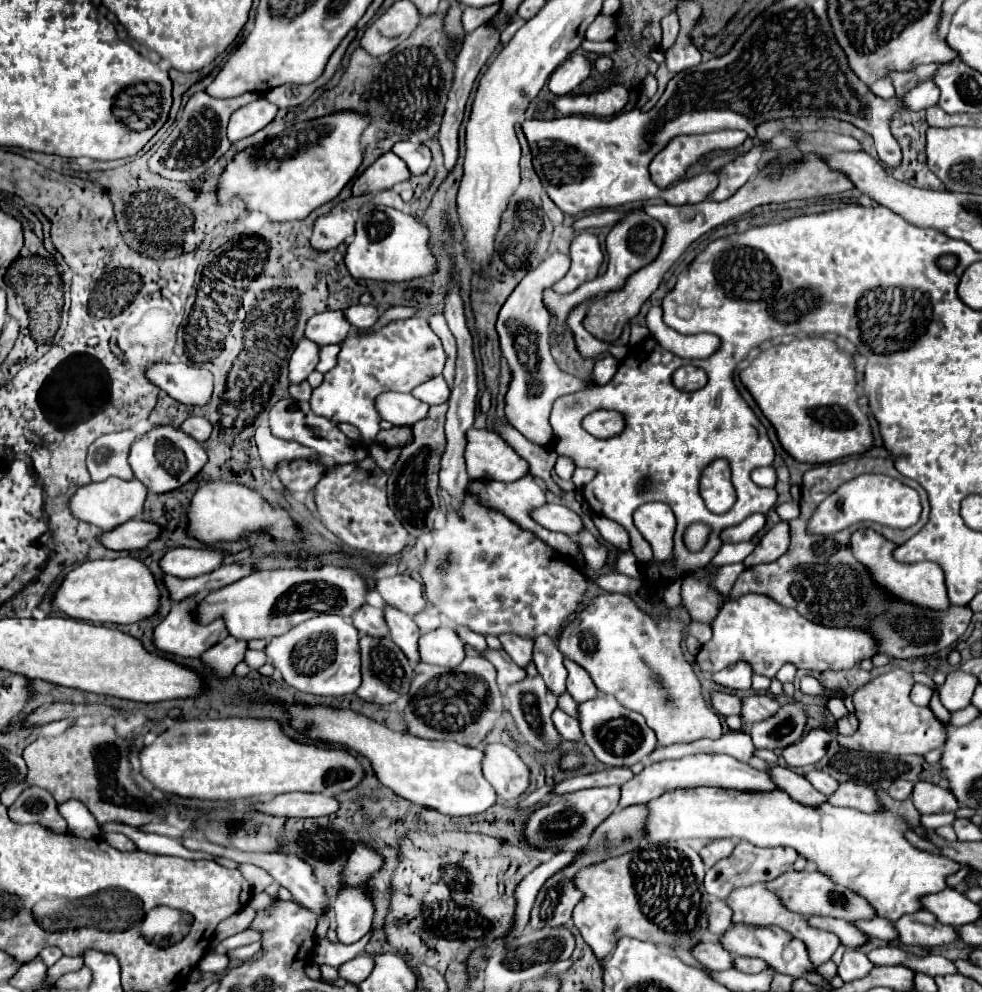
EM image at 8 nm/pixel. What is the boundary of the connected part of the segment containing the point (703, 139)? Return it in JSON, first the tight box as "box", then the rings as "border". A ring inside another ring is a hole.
{"box":[651,130,743,188],"border":[[[715,130],[707,134],[675,136],[651,162],[651,180],[659,188],[669,188],[691,164],[713,150],[733,150],[743,144],[743,130]]]}

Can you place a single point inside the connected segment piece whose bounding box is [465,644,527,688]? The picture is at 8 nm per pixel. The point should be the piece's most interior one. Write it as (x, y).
(507, 671)

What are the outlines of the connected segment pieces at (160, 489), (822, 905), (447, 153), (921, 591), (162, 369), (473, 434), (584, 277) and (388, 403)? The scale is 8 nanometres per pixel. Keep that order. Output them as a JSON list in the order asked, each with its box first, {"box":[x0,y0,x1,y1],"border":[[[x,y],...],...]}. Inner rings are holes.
[{"box":[129,424,207,494],"border":[[[157,424],[145,436],[137,438],[129,452],[129,464],[135,472],[135,478],[155,494],[163,494],[183,486],[203,468],[205,462],[207,462],[207,454],[197,440],[187,436],[179,428],[161,426],[161,424]]]},{"box":[767,870,877,922],"border":[[[789,870],[783,876],[775,878],[773,882],[767,882],[769,888],[773,888],[775,894],[783,900],[783,904],[803,916],[833,916],[833,918],[843,918],[847,922],[857,922],[857,920],[871,920],[877,916],[873,906],[853,890],[835,884],[827,874],[819,870]]]},{"box":[439,20,509,172],"border":[[[493,20],[481,24],[481,26],[475,28],[471,34],[467,34],[465,44],[463,44],[463,50],[461,50],[461,54],[457,56],[455,80],[453,80],[453,86],[451,86],[451,92],[449,92],[449,102],[447,102],[447,106],[445,106],[443,126],[441,126],[441,132],[439,132],[439,144],[441,144],[441,148],[443,148],[445,168],[447,168],[449,172],[455,168],[455,162],[457,162],[457,158],[459,158],[457,138],[459,138],[459,126],[461,126],[461,120],[463,120],[463,110],[465,110],[467,96],[469,96],[469,92],[471,92],[471,86],[473,86],[473,82],[475,82],[481,66],[487,62],[487,58],[491,56],[491,52],[499,46],[499,36],[501,36],[501,32],[507,28],[507,24],[509,24],[509,22],[495,26]]]},{"box":[851,528,950,610],"border":[[[859,528],[851,536],[851,548],[855,552],[855,558],[867,564],[867,568],[875,572],[875,580],[879,580],[879,584],[883,584],[893,596],[899,596],[901,600],[907,600],[911,604],[923,604],[925,608],[933,610],[946,610],[950,606],[945,580],[943,580],[943,570],[935,562],[915,562],[915,564],[897,562],[893,558],[895,544],[883,538],[873,528]]]},{"box":[145,362,213,406],"border":[[[155,362],[155,364],[147,364],[145,378],[151,380],[151,384],[155,384],[159,390],[165,390],[171,398],[175,398],[175,400],[179,400],[183,404],[203,406],[203,404],[207,404],[207,400],[211,398],[211,392],[213,392],[213,376],[211,376],[211,372],[205,370],[205,368],[187,366],[183,362]]]},{"box":[465,430,529,480],"border":[[[467,430],[465,446],[467,474],[477,480],[519,480],[529,466],[507,442],[491,430]]]},{"box":[553,232,603,294],"border":[[[583,232],[571,242],[571,268],[569,272],[553,284],[553,290],[557,294],[571,294],[577,290],[583,282],[593,280],[599,274],[599,268],[603,264],[603,252],[599,246],[599,240],[595,234]]]},{"box":[375,392,429,426],"border":[[[383,392],[375,398],[375,406],[381,418],[393,426],[413,426],[423,416],[427,416],[429,406],[417,400],[413,394],[401,392]]]}]

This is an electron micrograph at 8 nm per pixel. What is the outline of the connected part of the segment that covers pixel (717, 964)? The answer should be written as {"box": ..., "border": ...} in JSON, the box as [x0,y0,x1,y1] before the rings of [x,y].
{"box":[693,940,733,972],"border":[[[717,940],[703,942],[703,944],[699,944],[699,948],[693,948],[693,956],[703,966],[707,966],[709,970],[721,972],[721,970],[733,968],[733,956],[731,956],[731,952],[727,952]]]}

